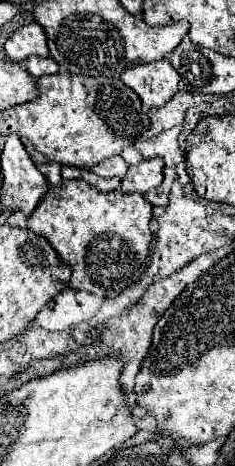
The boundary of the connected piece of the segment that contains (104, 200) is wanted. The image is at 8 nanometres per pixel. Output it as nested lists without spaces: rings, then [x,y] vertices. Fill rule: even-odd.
[[[63,180],[59,186],[49,188],[35,212],[29,216],[29,230],[47,238],[55,252],[59,252],[59,260],[65,260],[65,264],[71,266],[71,290],[85,290],[101,298],[115,298],[125,288],[133,286],[145,272],[145,258],[151,244],[151,210],[153,206],[141,194],[121,194],[119,190],[103,193],[83,180]]]

